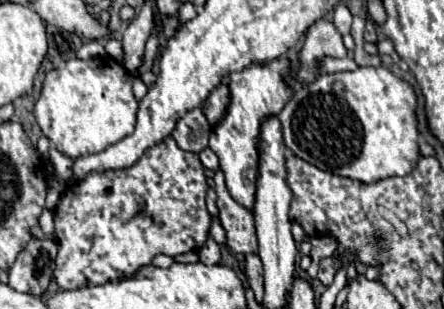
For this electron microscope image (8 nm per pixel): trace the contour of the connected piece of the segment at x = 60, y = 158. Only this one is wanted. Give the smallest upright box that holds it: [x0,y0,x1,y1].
[49,147,73,183]

